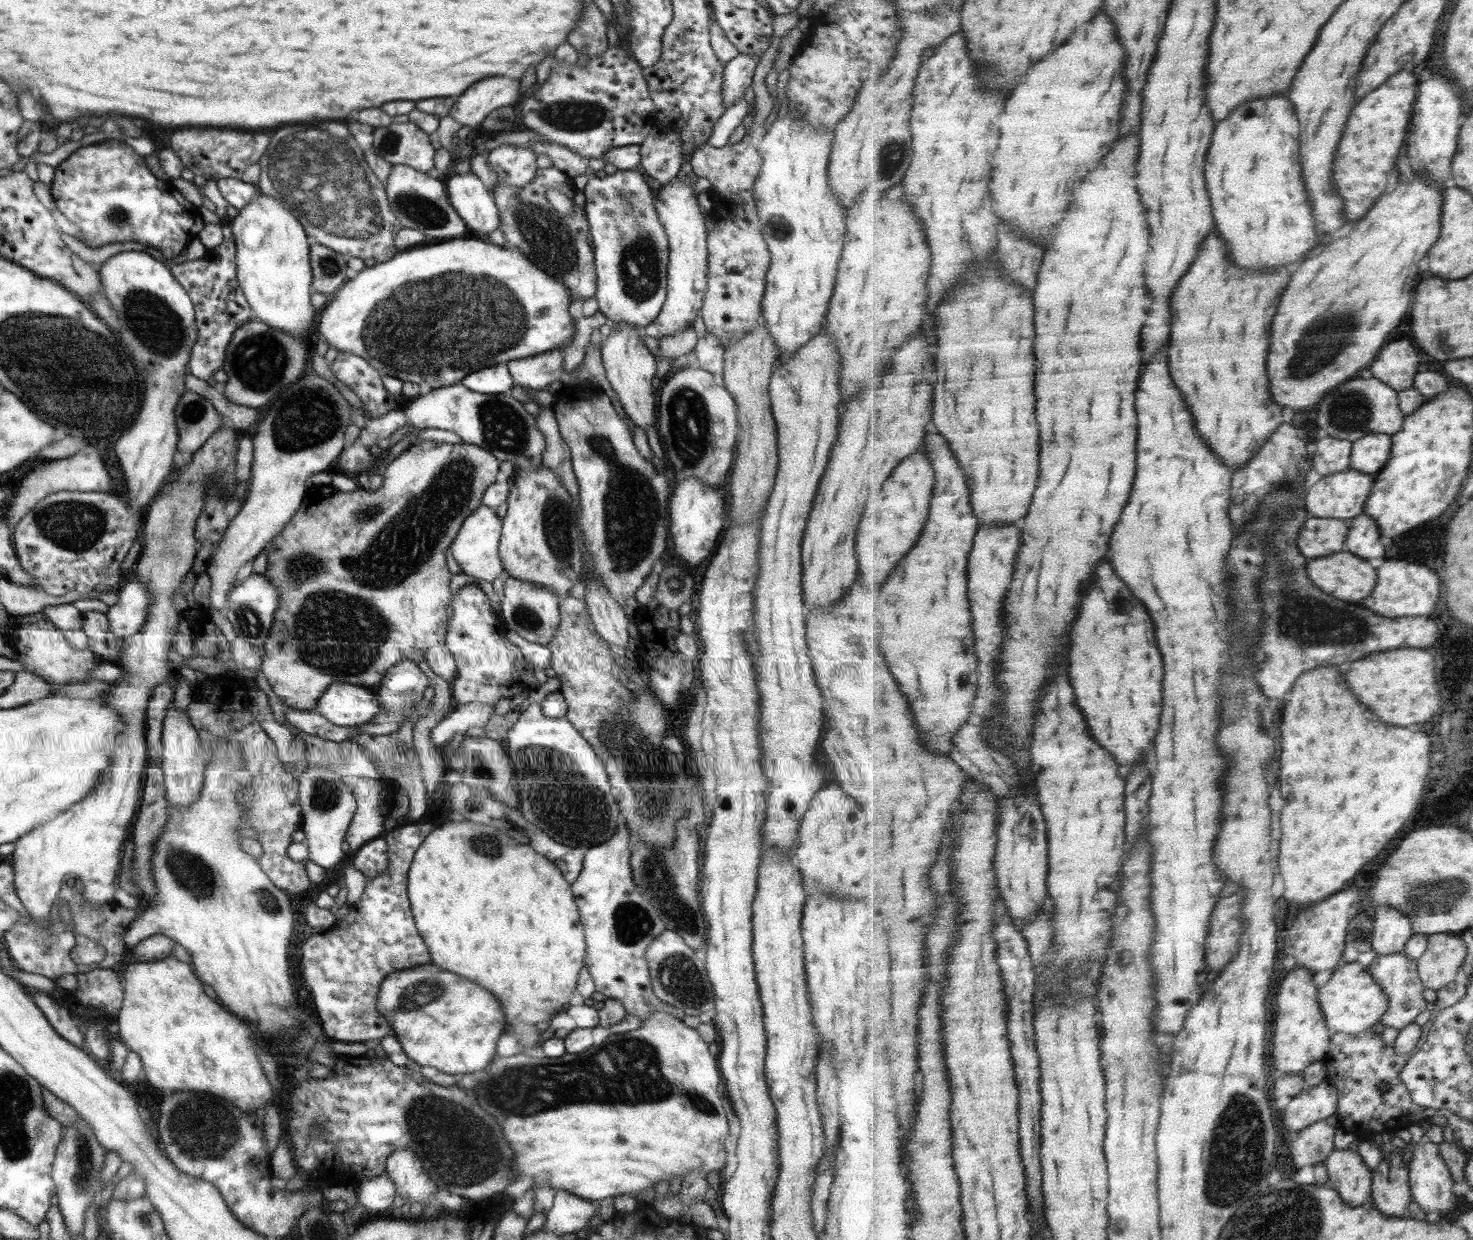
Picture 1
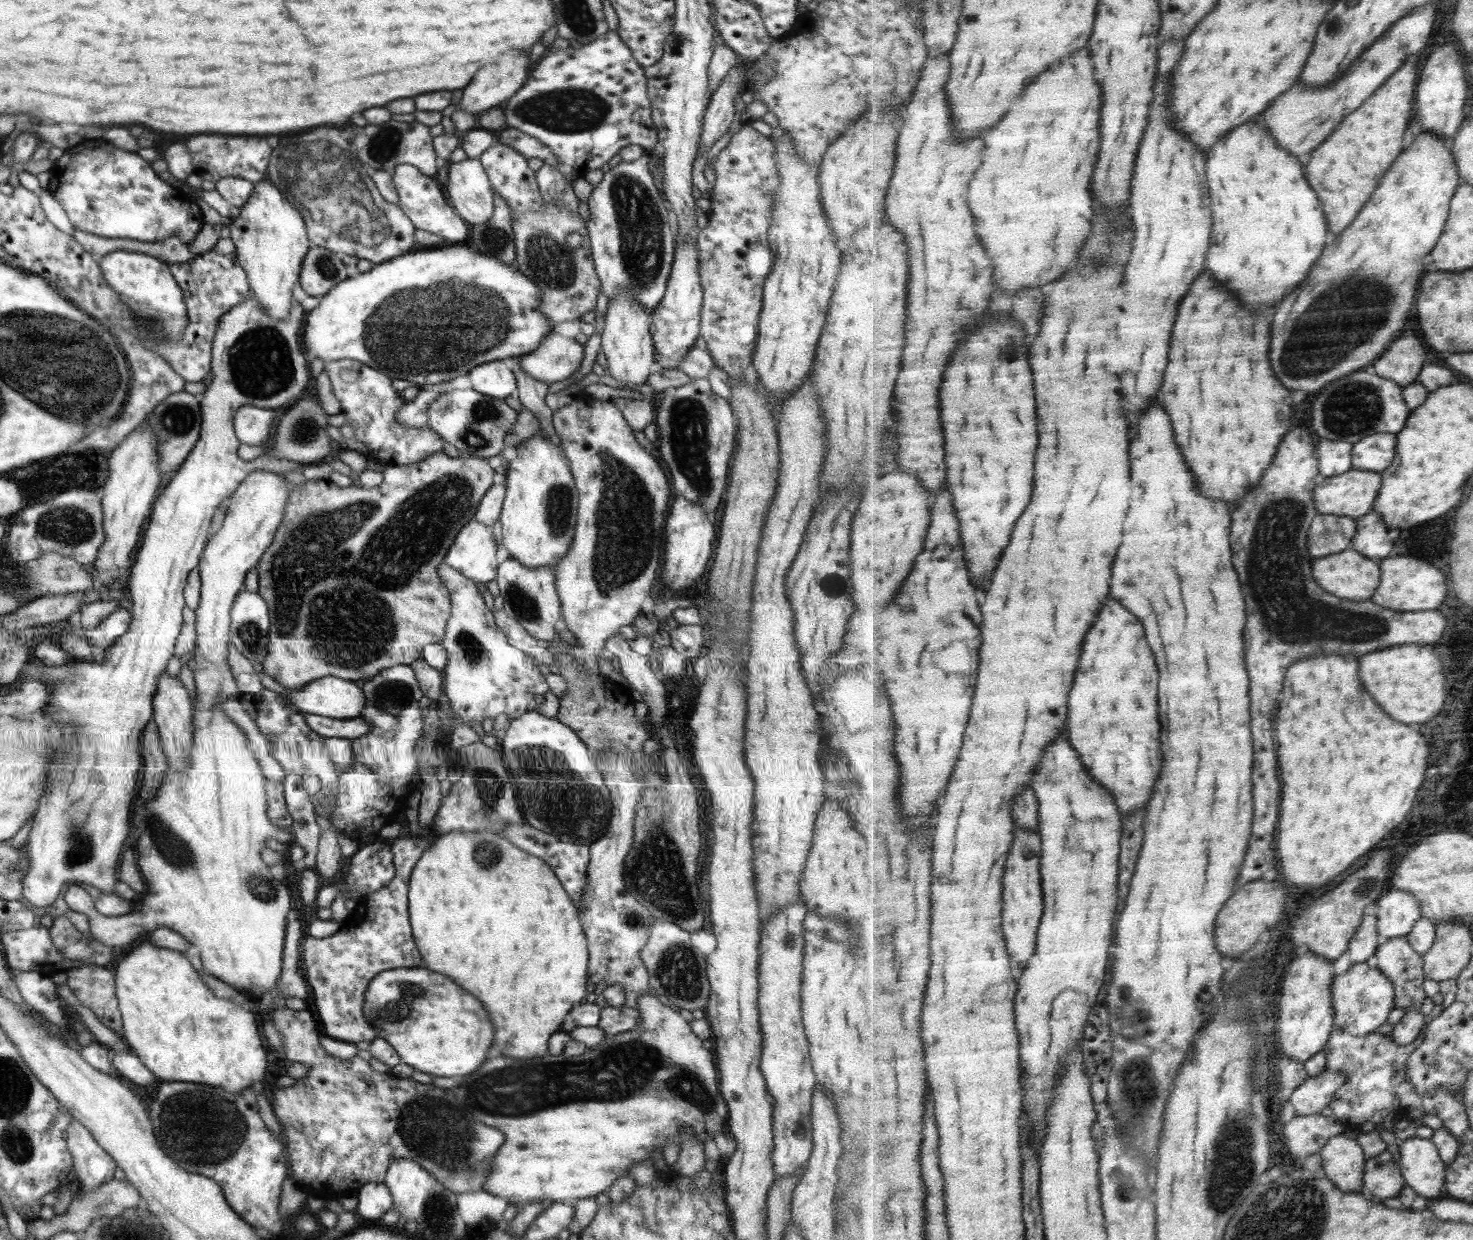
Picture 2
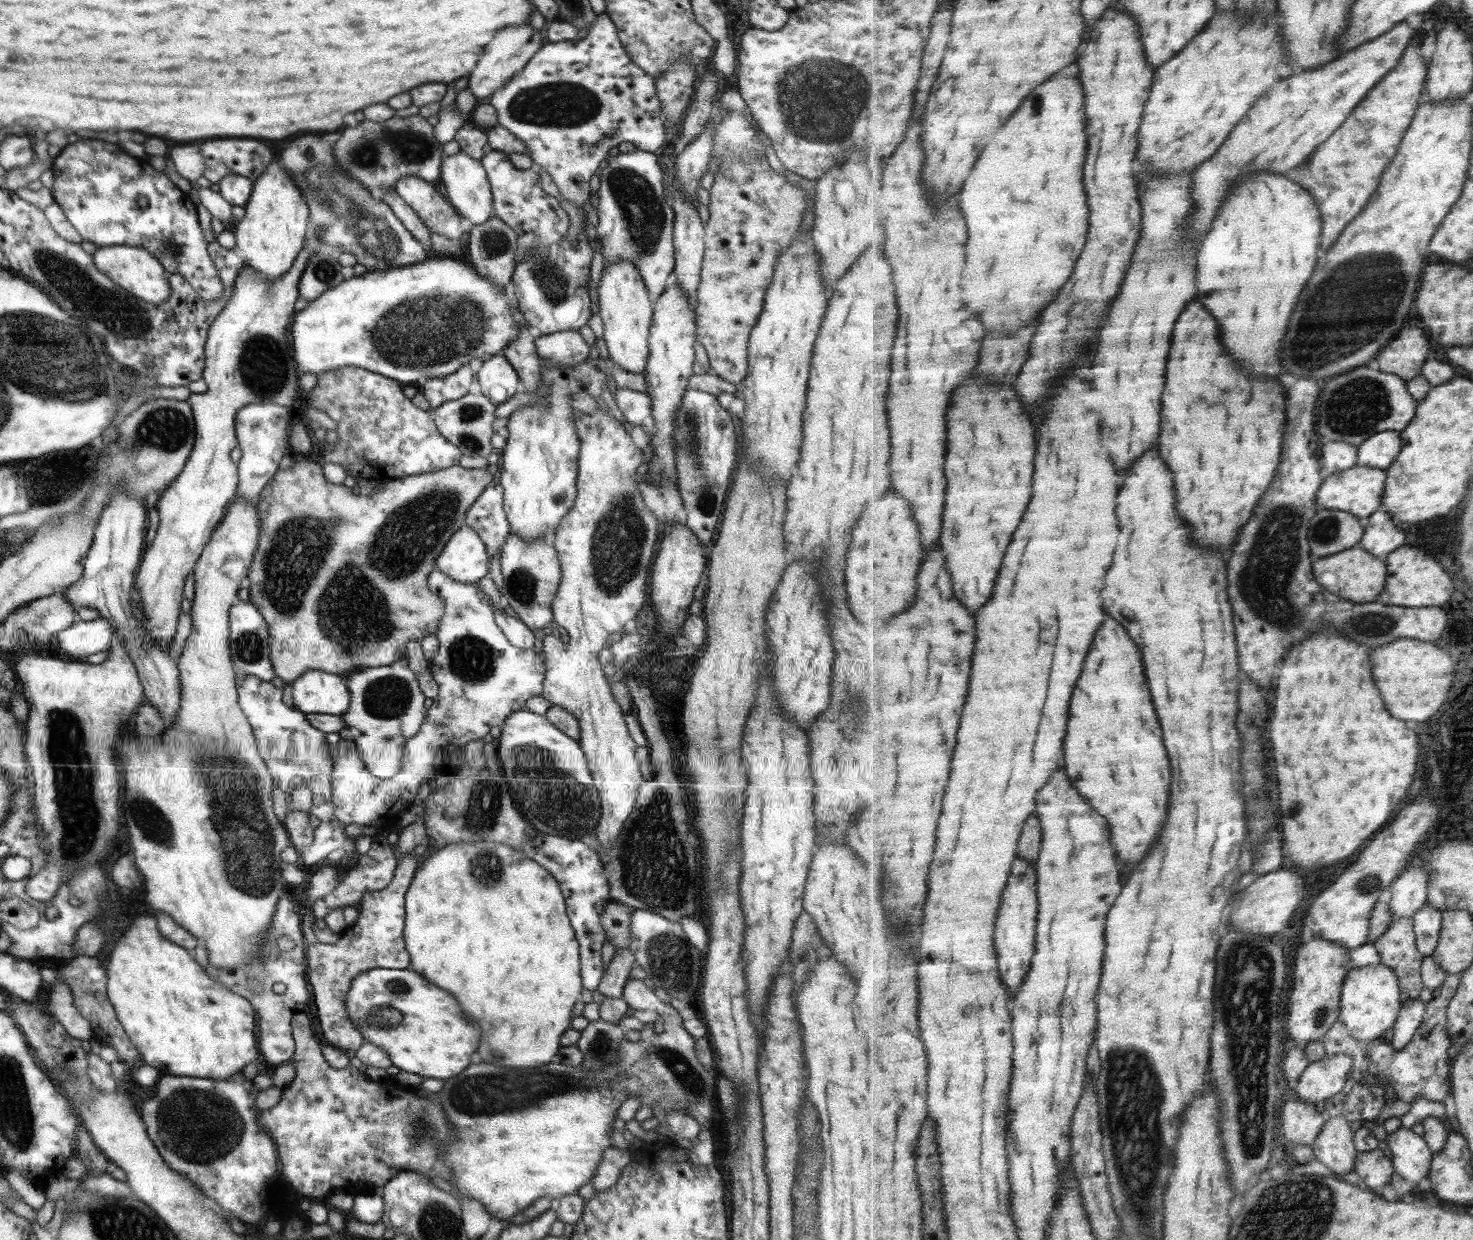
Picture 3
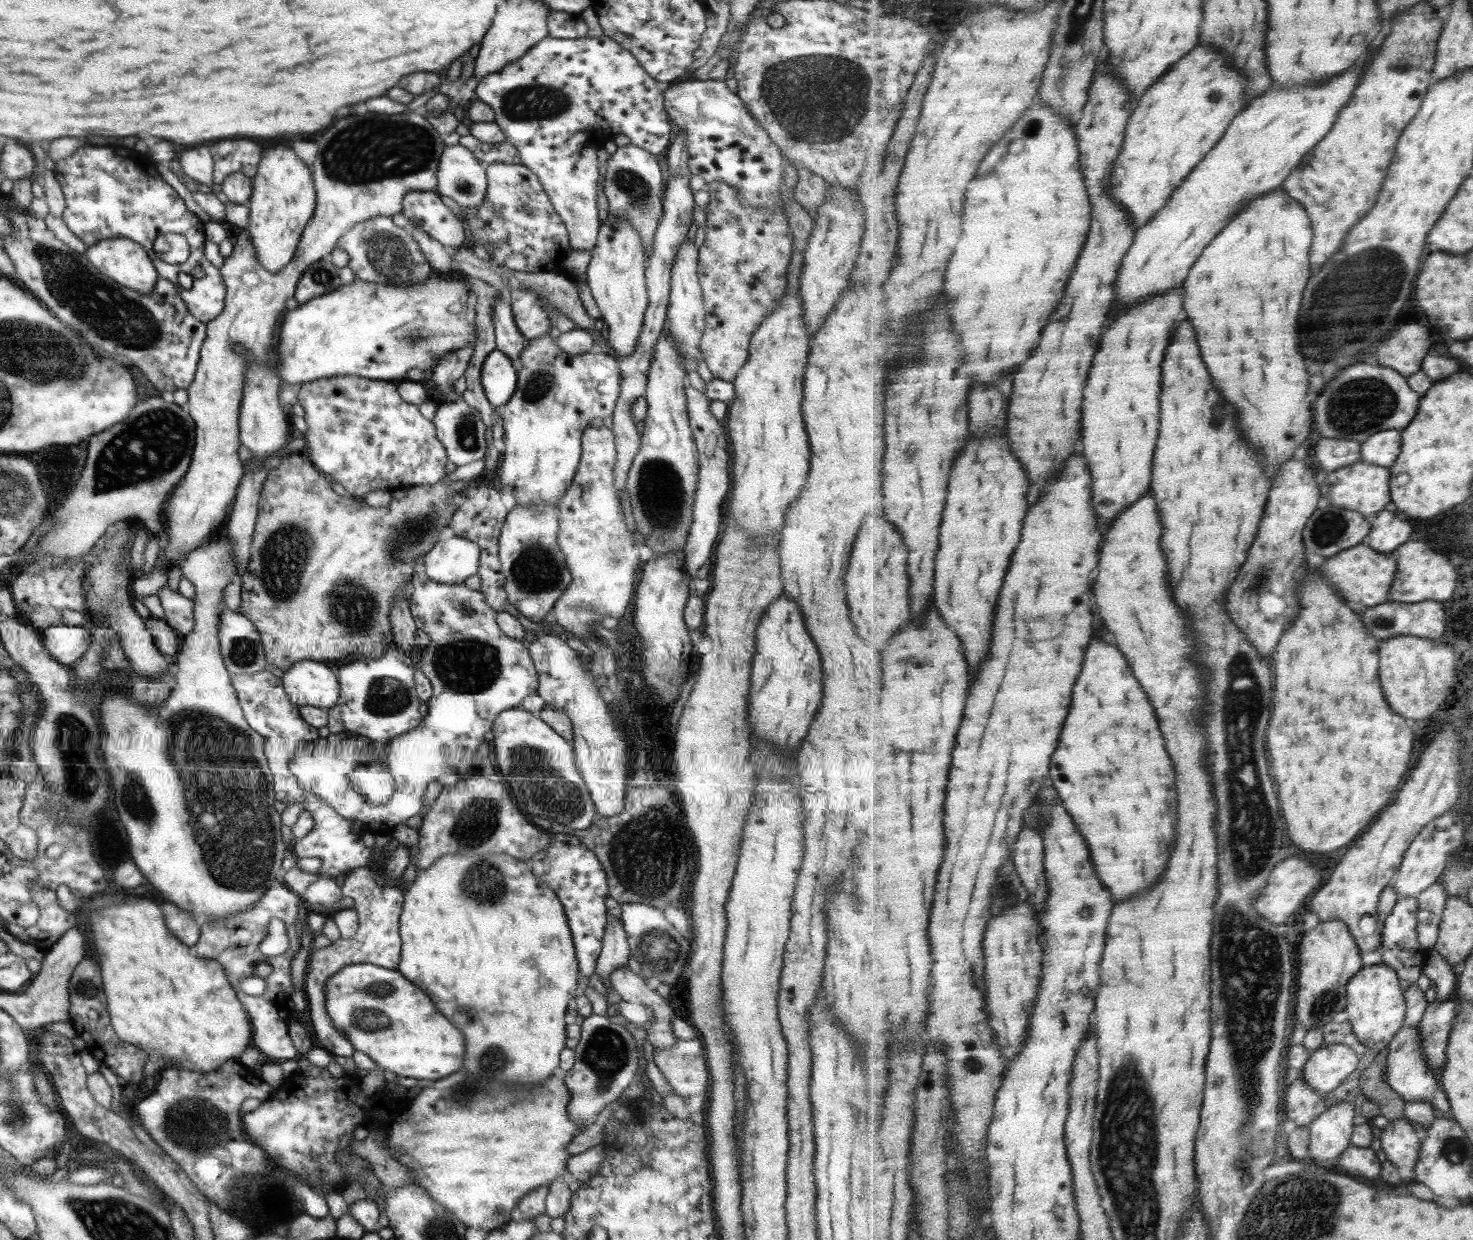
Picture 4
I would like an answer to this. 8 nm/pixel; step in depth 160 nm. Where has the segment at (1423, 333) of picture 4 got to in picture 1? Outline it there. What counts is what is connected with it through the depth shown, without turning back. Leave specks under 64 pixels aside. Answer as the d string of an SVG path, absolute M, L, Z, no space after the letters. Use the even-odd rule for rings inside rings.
M1396 340L1384 347L1380 358L1373 362L1370 370L1376 378L1403 391L1416 384L1420 364L1422 358L1418 354L1418 348L1410 340Z

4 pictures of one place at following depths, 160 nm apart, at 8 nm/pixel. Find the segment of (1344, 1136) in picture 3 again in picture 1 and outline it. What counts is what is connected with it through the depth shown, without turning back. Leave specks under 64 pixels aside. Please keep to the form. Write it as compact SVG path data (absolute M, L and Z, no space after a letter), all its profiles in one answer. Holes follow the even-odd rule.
M1336 1148L1324 1163L1331 1176L1330 1185L1340 1191L1346 1202L1359 1207L1374 1197L1375 1171L1367 1165L1359 1151Z

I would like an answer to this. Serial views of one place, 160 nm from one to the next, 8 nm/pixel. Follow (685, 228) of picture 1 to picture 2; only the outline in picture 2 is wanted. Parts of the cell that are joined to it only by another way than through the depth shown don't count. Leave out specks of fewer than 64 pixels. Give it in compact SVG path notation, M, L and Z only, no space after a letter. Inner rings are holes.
M683 238L677 243L667 289L660 299L660 304L650 313L650 334L654 342L655 368L676 369L681 363L681 358L695 348L697 339L700 338L703 290L698 274L698 255L696 240Z

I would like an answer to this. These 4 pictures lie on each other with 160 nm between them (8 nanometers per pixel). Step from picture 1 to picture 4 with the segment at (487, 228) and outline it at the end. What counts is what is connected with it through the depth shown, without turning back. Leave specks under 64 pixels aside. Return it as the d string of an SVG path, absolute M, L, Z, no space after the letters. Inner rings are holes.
M464 145L446 146L439 160L435 191L460 206L476 210L487 193L486 169Z

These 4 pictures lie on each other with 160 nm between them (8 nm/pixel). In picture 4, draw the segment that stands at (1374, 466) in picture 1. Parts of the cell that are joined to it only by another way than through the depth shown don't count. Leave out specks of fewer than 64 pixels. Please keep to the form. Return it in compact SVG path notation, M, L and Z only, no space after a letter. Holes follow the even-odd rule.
M1383 430L1363 444L1363 458L1367 463L1385 466L1389 469L1402 454L1401 430Z

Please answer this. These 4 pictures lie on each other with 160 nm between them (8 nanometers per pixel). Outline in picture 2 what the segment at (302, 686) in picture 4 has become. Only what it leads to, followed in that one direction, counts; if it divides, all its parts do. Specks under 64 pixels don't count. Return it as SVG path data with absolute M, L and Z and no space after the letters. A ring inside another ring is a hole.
M258 669L258 674L264 687L273 690L275 693L284 695L284 700L289 701L289 704L293 704L299 712L322 715L335 719L351 719L360 717L360 711L364 708L365 696L362 689L354 682L344 680L343 678L325 676L308 682L308 684L300 687L300 690L289 691L280 683L271 679L261 669Z

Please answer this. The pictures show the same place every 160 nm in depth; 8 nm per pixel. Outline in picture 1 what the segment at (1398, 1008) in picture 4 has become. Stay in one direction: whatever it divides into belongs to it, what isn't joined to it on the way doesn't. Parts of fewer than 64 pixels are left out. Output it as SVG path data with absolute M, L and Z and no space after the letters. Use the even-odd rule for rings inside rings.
M1361 962L1337 967L1333 979L1320 987L1320 1002L1332 1034L1360 1034L1382 1022L1391 1007L1391 998L1377 978Z

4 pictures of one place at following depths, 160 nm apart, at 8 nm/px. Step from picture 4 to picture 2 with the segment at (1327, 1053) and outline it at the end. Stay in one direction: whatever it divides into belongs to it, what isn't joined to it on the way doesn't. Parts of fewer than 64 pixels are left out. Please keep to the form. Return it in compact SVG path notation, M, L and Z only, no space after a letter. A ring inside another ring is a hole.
M1330 1068L1310 1077L1293 1093L1292 1102L1298 1115L1327 1113L1337 1093L1348 1082L1345 1072Z

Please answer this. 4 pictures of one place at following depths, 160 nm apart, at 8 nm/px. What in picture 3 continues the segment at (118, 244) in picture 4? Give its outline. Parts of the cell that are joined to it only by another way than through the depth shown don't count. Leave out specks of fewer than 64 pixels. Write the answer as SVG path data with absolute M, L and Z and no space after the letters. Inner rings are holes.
M126 245L98 247L93 254L96 268L111 278L118 286L127 290L132 297L148 302L152 306L162 304L170 294L169 275L159 260L148 250Z

